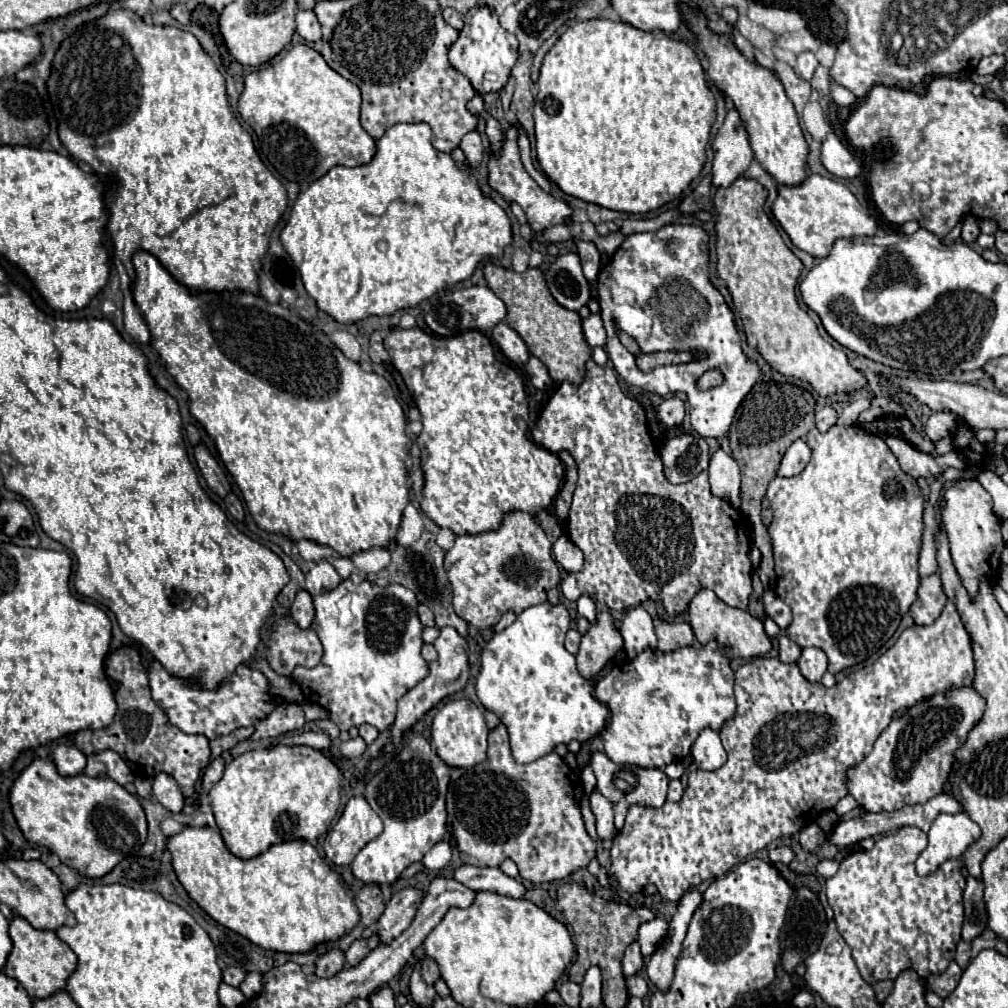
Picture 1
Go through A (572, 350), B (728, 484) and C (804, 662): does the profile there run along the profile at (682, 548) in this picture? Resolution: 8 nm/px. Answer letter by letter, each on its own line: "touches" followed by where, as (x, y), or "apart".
A: touches (583, 379)
B: touches (718, 496)
C: apart

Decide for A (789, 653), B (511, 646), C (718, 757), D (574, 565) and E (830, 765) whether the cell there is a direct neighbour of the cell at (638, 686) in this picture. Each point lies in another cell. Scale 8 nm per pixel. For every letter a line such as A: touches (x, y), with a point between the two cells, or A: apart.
A: apart
B: touches (601, 704)
C: touches (697, 737)
D: apart
E: touches (735, 702)

